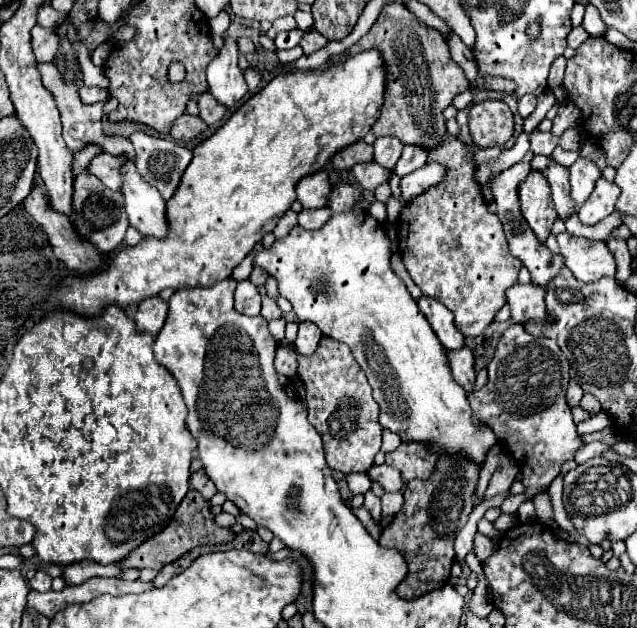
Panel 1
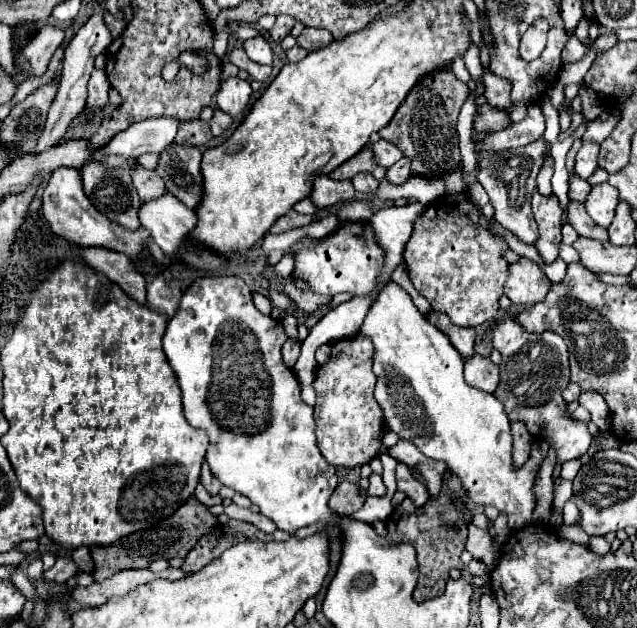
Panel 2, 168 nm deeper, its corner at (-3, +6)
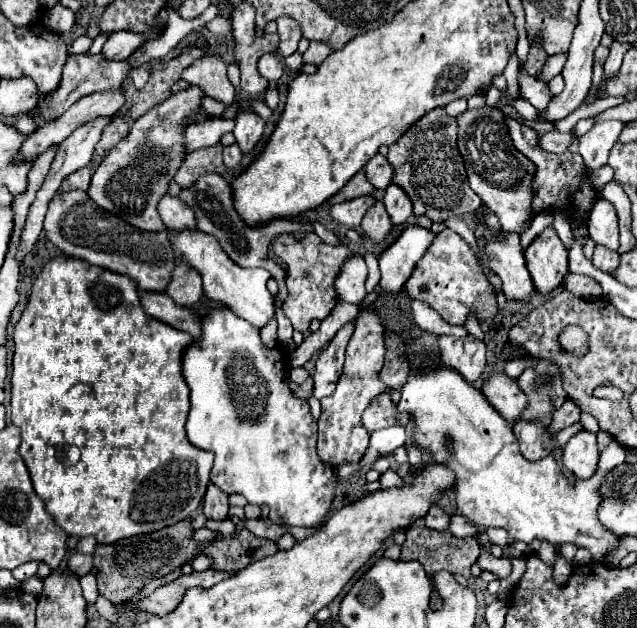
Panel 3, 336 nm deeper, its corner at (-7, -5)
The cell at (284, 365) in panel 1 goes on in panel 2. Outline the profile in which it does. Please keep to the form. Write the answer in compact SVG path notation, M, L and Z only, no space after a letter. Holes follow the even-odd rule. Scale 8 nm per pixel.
M286 339L284 347L282 347L282 355L284 355L284 363L288 367L292 367L300 355L300 341L298 339Z

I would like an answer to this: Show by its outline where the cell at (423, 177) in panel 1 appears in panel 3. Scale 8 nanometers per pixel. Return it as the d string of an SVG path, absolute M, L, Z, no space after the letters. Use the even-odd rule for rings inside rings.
M570 130L566 134L560 132L548 132L548 134L540 134L540 148L544 148L546 152L554 152L554 154L562 154L568 150L568 146L572 144L572 140L576 138L576 132Z

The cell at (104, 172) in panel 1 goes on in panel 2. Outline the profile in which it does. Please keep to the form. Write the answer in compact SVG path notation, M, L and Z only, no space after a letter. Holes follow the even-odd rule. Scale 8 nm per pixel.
M138 163L132 167L132 183L134 183L134 187L136 187L142 201L160 197L166 191L164 181L154 171L150 171L150 169L146 169Z

